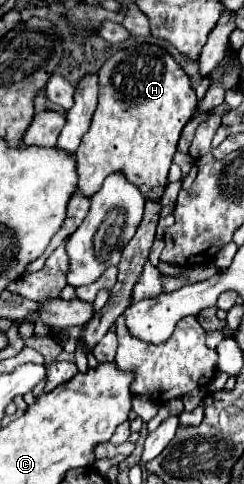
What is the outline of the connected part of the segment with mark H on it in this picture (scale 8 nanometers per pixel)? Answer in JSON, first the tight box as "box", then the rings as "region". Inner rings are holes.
{"box":[74,44,196,200],"region":[[[136,44],[128,50],[118,50],[112,58],[104,62],[98,70],[98,108],[94,112],[92,124],[84,134],[74,158],[78,172],[78,190],[90,198],[96,194],[106,176],[120,172],[128,182],[136,184],[146,200],[160,200],[164,188],[168,186],[168,170],[172,164],[172,156],[176,152],[176,144],[184,124],[196,112],[196,92],[190,86],[190,78],[176,64],[176,60],[158,46]]]}

